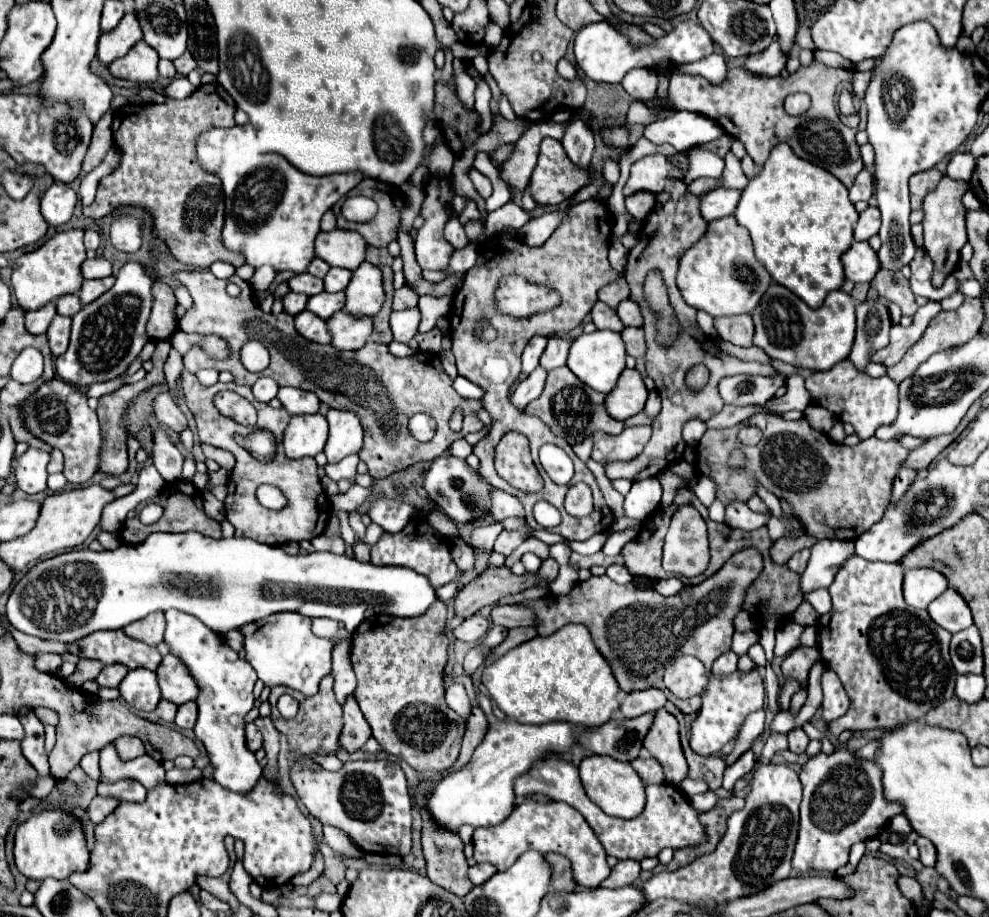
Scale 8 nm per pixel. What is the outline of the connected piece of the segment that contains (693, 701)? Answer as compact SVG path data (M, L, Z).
M667 694L667 700L671 700L683 714L695 714L701 706L701 700L697 696L693 696L689 700L677 700L677 698L673 698L673 694Z

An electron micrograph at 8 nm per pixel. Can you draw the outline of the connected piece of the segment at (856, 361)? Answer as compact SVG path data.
M887 300L861 302L857 312L857 336L849 360L859 372L865 372L865 366L871 362L871 356L889 344L891 318L887 310Z

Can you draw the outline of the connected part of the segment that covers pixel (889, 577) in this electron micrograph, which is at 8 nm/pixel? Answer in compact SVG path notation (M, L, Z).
M853 556L837 572L835 582L829 586L833 608L829 612L829 622L819 642L821 658L827 668L835 670L851 704L845 716L829 724L829 732L839 736L845 730L869 730L869 728L897 728L913 720L921 720L931 708L949 700L955 694L957 672L949 658L951 634L941 626L933 624L927 610L909 608L901 592L903 568L901 564L867 562Z

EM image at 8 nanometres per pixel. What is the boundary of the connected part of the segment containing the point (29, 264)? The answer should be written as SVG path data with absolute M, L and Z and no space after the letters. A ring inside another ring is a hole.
M67 230L55 234L47 240L41 248L23 254L11 274L11 284L19 306L23 310L39 310L47 302L57 300L63 294L75 294L81 290L83 276L81 264L85 260L85 246L83 246L83 230Z

